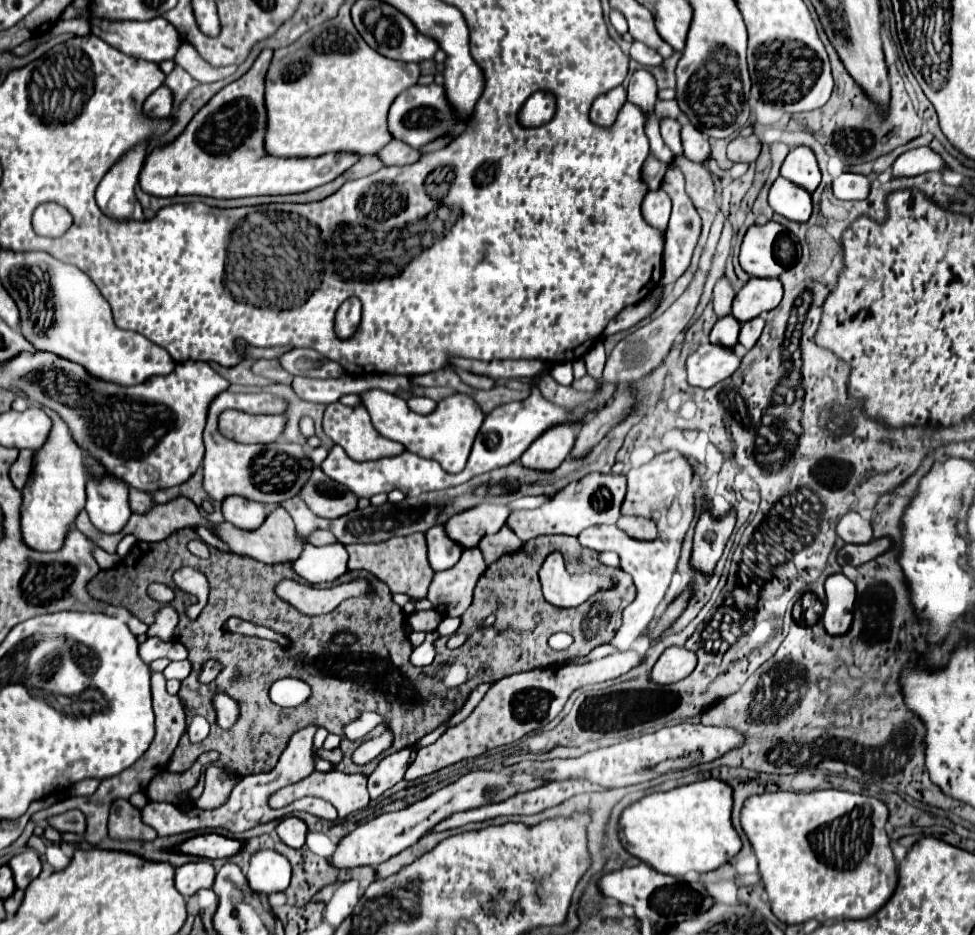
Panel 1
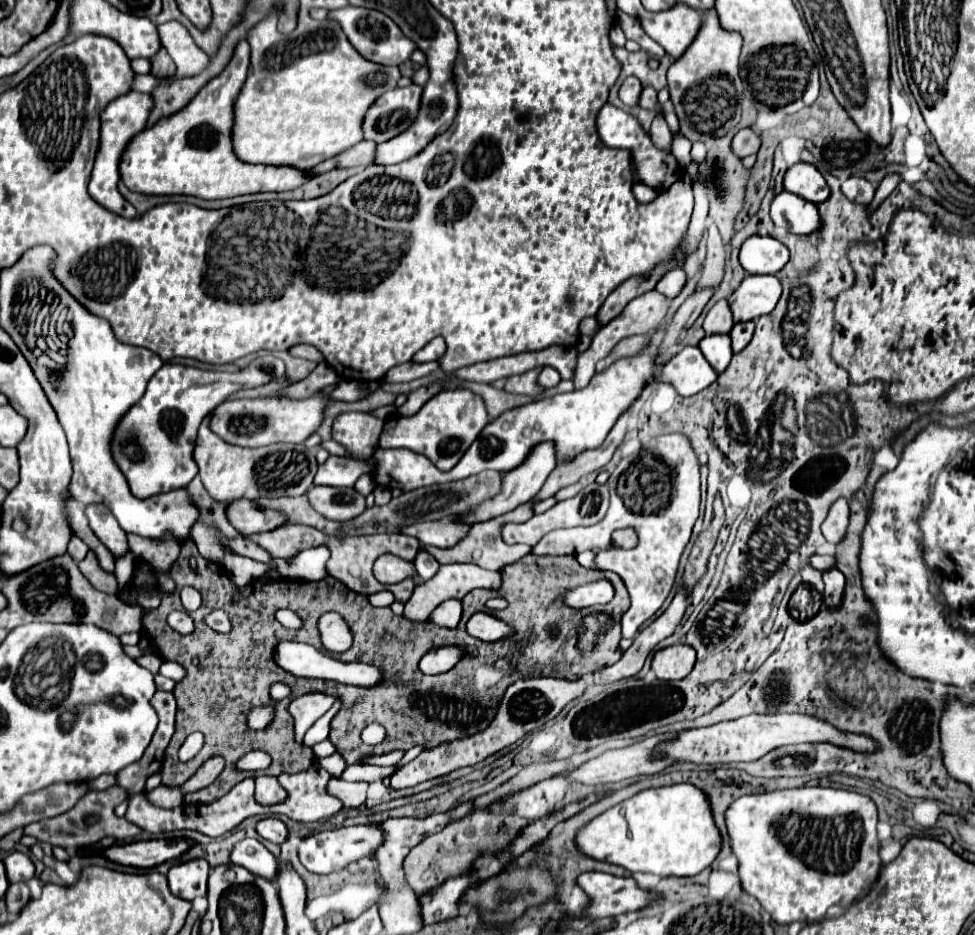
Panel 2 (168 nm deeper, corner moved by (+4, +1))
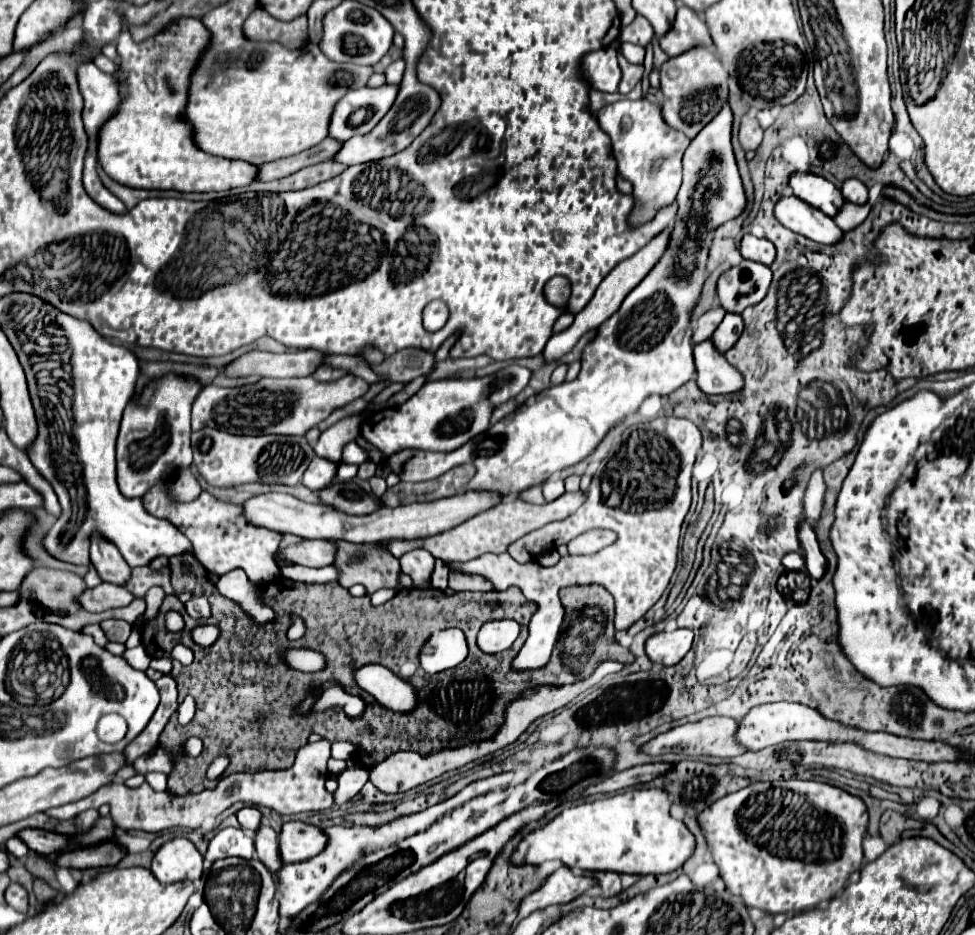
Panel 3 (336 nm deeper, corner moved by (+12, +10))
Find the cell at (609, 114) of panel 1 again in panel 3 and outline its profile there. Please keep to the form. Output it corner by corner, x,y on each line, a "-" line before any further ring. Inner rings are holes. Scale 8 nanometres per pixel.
621,99
617,103
605,105
597,113
597,121
601,129
611,137
619,175
633,183
633,195
637,199
637,207
629,223
631,225
645,223
655,215
659,207
675,201
677,191
681,187
681,157
691,139
687,139
677,129
669,127
661,117
659,107
645,99
643,101

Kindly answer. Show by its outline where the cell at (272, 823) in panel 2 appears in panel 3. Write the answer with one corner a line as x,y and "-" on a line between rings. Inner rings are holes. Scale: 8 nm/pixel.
243,807
239,813
237,813
237,819
241,823
243,829
249,829
249,831
257,831
261,827
261,813
259,809
255,807

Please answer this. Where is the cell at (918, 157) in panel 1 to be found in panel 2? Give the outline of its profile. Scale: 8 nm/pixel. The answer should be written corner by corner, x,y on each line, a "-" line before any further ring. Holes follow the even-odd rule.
889,174
889,176
885,176
883,180
881,180
881,184
879,184
879,188
877,188
877,192
875,192
875,198
873,198
873,202
867,206
867,210
869,212
873,212
893,190
895,190
895,186
899,184
899,176
897,174

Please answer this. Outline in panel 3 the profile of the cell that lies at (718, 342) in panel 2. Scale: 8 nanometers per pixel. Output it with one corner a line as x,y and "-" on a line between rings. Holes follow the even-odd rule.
707,339
695,345
693,349
695,369
697,369
697,385
703,393
723,395
735,393
743,387
743,377
735,367
727,363
727,359
715,349
715,345

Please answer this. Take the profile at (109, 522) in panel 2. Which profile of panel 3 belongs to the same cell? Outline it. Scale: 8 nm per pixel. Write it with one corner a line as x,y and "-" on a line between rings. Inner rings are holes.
99,533
91,537
91,563
95,565
103,581
115,585
125,585
131,575
131,567
127,565
119,549

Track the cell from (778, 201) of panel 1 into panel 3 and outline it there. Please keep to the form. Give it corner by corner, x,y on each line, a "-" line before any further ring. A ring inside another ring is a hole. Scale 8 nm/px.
795,195
781,197
775,203
775,217
793,233
799,233
817,243
831,245
837,243
843,235
843,231
829,215
823,215
823,211
811,207
809,203
803,203
803,199

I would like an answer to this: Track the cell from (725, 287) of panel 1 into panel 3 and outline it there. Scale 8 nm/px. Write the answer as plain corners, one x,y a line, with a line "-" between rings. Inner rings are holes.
713,307
709,309
707,313
703,313
697,323
695,323
695,329
693,329
693,343
701,343
705,339
711,339
713,331
719,327
719,323
723,321
725,317
725,309
723,307

